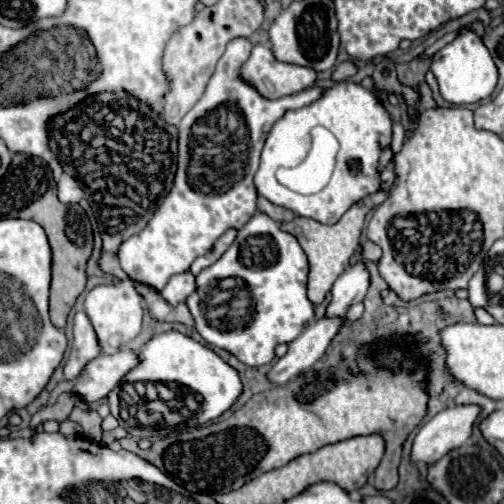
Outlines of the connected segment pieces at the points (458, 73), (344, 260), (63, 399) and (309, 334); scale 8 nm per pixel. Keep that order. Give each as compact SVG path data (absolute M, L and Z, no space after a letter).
M460 28L456 38L432 56L430 70L438 80L444 100L452 104L472 104L472 102L484 100L494 92L498 82L498 68L490 52L486 52L482 38L476 36L470 28Z
M376 192L364 200L360 200L358 204L354 204L342 218L340 222L326 226L320 224L312 218L294 218L292 222L284 222L282 228L286 232L290 232L292 236L296 236L296 240L300 242L300 246L304 248L308 262L310 262L310 274L308 274L308 300L312 304L322 304L326 294L330 292L330 288L334 286L334 280L350 266L350 256L356 252L358 244L360 244L360 236L362 236L362 228L364 228L364 220L366 214L370 210L374 210L378 204L382 204L388 198L388 192Z
M62 394L62 396L58 398L56 404L46 406L44 410L36 412L36 414L32 416L30 428L34 430L40 422L46 422L46 420L56 420L56 422L64 422L64 420L68 420L68 416L70 416L70 412L72 412L72 408L74 408L74 404L70 404L68 398L74 398L74 394Z
M354 304L348 308L348 312L346 312L346 316L342 316L342 320L324 316L324 318L308 324L304 328L304 332L294 342L288 344L286 356L282 356L274 364L274 368L268 372L270 382L284 384L284 382L292 380L294 376L302 374L304 370L308 370L316 360L322 358L328 344L344 328L344 324L360 320L362 314L364 314L364 304Z

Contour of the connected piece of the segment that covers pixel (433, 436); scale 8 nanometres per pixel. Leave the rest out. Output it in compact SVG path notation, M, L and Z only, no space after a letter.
M462 404L438 412L416 434L412 460L434 464L450 450L462 446L472 436L472 426L480 410L482 408L476 404Z

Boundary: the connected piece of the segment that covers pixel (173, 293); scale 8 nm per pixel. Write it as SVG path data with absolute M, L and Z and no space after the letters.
M182 272L178 276L172 276L166 284L166 288L160 292L162 298L166 302L170 302L172 306L184 302L192 292L196 290L196 282L194 282L194 274L192 272Z

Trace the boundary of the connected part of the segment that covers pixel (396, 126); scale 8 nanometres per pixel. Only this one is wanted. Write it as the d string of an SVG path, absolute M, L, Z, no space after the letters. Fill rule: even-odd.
M395 122L393 124L391 149L394 154L399 152L402 148L404 138L405 138L404 131L405 131L404 128L399 122Z

